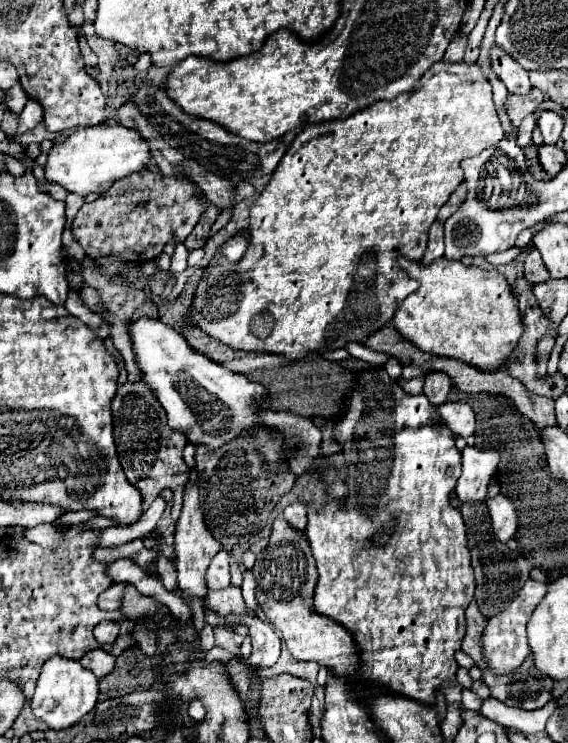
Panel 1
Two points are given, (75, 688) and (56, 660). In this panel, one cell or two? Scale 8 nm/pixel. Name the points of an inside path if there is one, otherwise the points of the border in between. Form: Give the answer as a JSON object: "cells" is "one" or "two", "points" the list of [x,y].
{"cells":"one","points":[[78,676]]}

